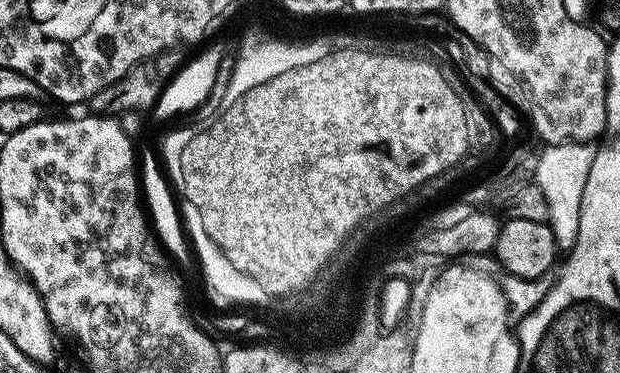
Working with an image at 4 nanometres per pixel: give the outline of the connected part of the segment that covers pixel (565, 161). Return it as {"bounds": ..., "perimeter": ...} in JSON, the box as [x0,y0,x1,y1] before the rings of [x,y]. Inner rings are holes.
{"bounds":[533,142,596,252],"perimeter":[[[561,142],[547,144],[538,151],[539,163],[535,166],[533,181],[545,192],[549,203],[547,225],[550,226],[560,251],[570,252],[575,247],[581,224],[581,200],[585,192],[585,180],[589,180],[589,168],[593,168],[596,147],[585,142]]]}

